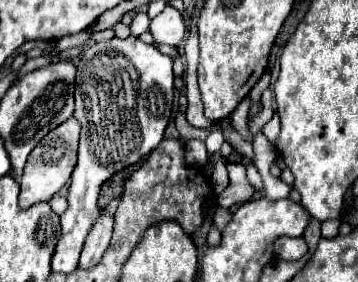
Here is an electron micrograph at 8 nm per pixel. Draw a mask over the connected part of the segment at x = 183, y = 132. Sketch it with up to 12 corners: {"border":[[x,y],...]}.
{"border":[[177,113],[175,125],[181,139],[205,139],[209,131],[195,129]]}

